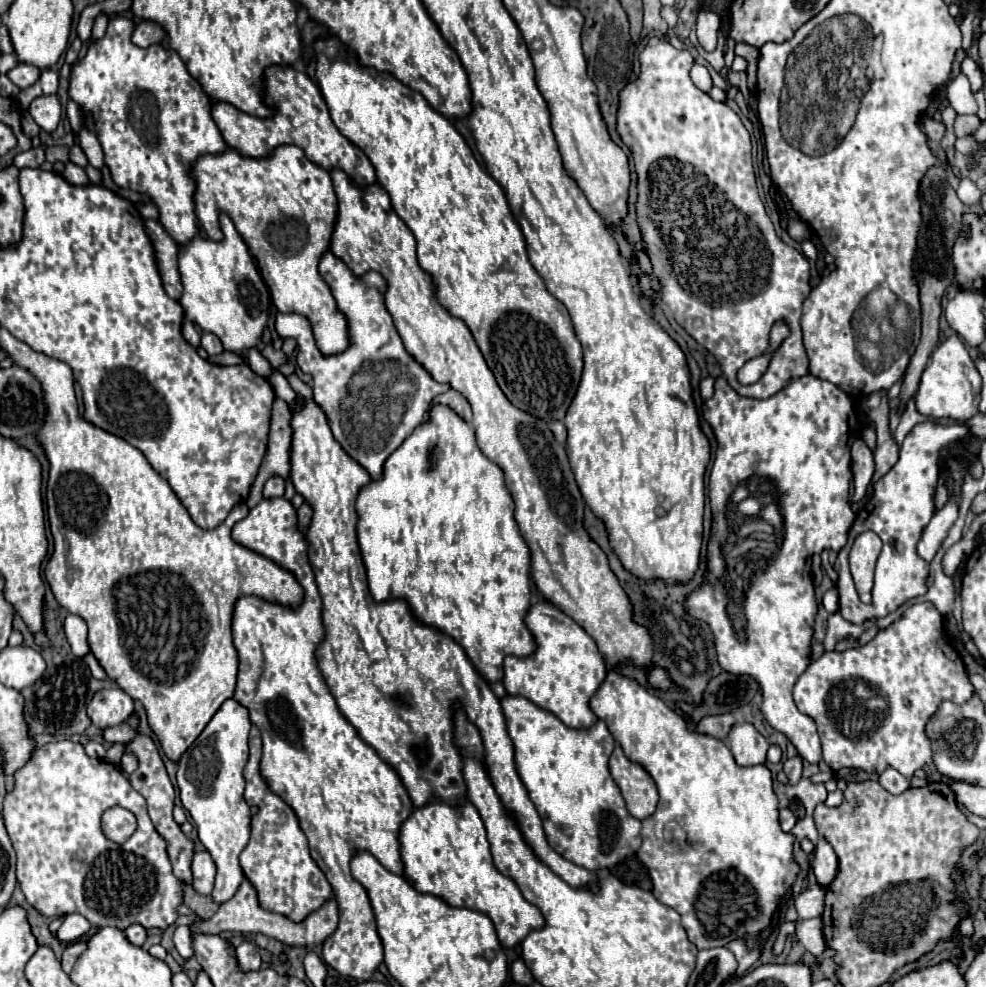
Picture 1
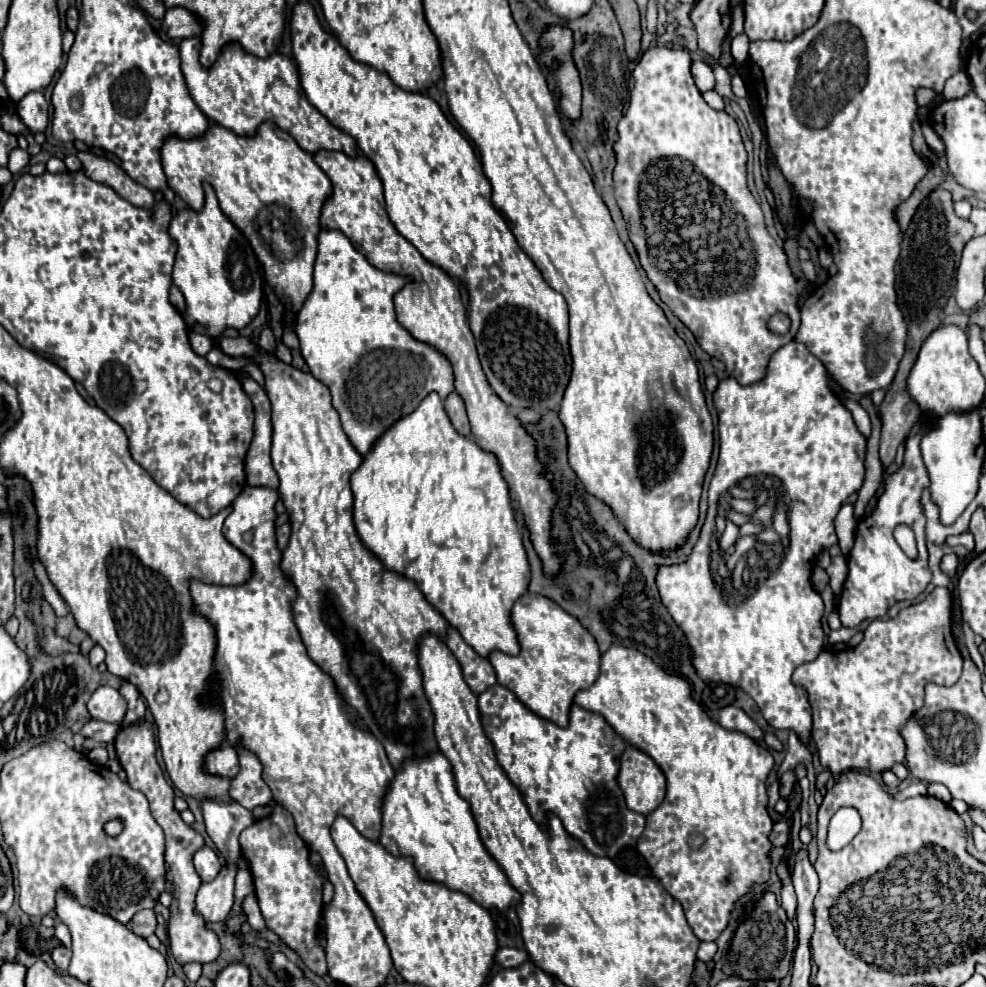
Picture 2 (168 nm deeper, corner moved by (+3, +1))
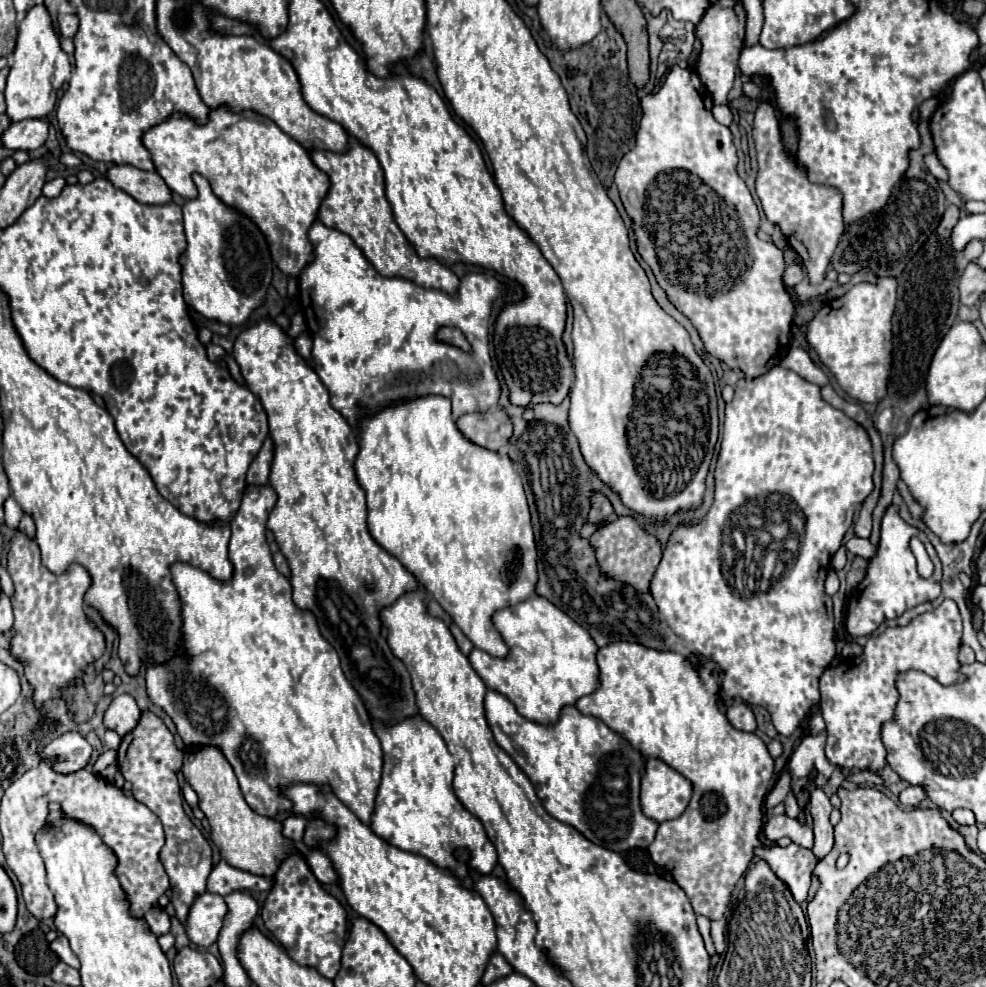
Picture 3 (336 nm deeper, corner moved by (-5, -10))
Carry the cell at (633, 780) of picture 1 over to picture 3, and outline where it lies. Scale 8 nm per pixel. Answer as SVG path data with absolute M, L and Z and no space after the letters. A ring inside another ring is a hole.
M648 758L644 776L640 780L640 806L642 812L656 820L666 822L678 818L692 796L692 784L658 758Z

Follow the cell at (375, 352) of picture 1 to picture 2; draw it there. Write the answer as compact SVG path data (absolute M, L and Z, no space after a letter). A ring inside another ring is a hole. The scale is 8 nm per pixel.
M322 229L318 235L318 257L314 263L314 287L302 309L294 317L300 351L310 373L322 381L332 393L332 405L340 415L342 429L350 443L364 457L376 443L376 437L400 417L412 413L416 405L432 391L446 399L454 391L454 373L450 361L432 345L414 339L396 319L394 295L402 291L412 277L384 273L372 267L366 257L354 249L350 239L334 229Z

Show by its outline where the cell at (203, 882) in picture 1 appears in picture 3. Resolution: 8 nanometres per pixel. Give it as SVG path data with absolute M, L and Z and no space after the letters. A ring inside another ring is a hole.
M224 858L212 868L208 876L208 892L226 896L234 890L256 890L256 892L268 892L272 888L272 880L268 876L256 876L244 870L238 870L230 866Z

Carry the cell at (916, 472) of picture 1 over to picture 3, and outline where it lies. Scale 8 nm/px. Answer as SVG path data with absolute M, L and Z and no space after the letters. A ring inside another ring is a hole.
M890 506L882 518L882 536L880 536L880 544L876 554L868 560L868 572L866 578L854 588L850 602L848 602L848 614L846 614L846 630L850 636L858 638L858 636L868 636L872 634L882 622L886 620L896 620L900 618L906 610L922 604L922 602L932 602L940 596L940 578L942 578L942 566L940 560L936 556L934 546L930 544L928 536L918 530L916 526L910 526L902 520L900 516L900 508L898 506ZM918 536L924 546L926 552L930 556L930 560L934 560L934 574L930 580L924 580L918 576L916 572L916 558L910 552L910 538Z

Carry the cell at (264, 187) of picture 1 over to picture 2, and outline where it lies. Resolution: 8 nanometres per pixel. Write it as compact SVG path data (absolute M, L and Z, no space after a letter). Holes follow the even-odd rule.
M264 121L250 137L240 137L226 127L212 123L200 137L170 137L162 143L160 157L164 173L168 173L168 187L176 195L180 195L192 209L200 209L200 205L204 205L202 181L208 181L214 187L224 215L232 217L232 221L240 225L240 231L248 237L252 249L256 249L256 257L264 265L270 287L276 291L282 303L286 303L292 311L298 311L308 293L312 291L312 267L318 247L316 237L320 233L320 209L326 197L330 197L332 193L332 183L326 173L316 165L314 157L308 151L300 149L298 143L272 121ZM276 233L286 235L284 247L274 243Z

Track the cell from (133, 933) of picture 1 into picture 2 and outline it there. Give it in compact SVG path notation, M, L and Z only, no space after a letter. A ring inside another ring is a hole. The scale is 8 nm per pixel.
M142 909L138 911L132 921L128 923L128 929L132 929L140 937L150 937L156 929L156 913L154 909Z

